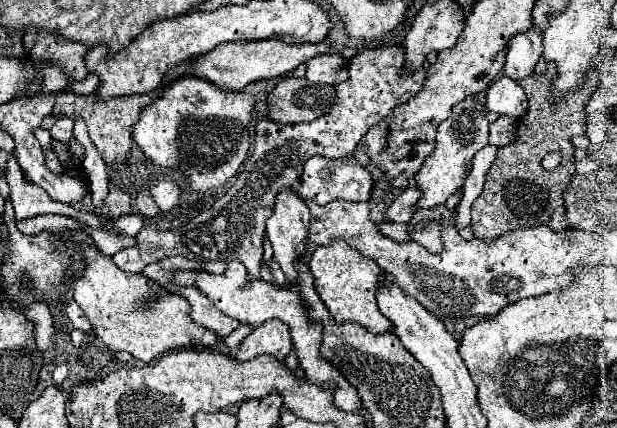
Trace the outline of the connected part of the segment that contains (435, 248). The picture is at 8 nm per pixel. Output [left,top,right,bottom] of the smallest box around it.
[409,207,455,253]

